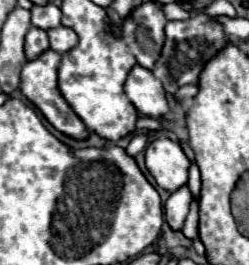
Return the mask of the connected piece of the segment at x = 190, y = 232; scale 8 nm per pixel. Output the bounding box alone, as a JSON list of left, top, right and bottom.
[183,200,199,240]

